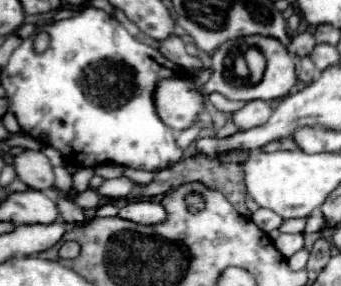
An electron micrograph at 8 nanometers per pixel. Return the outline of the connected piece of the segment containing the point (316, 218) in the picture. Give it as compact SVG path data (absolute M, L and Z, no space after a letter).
M317 208L317 212L313 212L313 214L309 216L305 234L309 234L309 232L319 232L319 230L323 230L323 228L325 228L325 218L321 216L321 210Z

